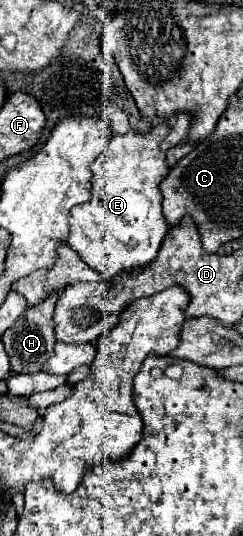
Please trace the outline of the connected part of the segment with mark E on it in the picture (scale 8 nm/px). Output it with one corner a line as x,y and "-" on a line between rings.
170,122
152,126
148,132
136,132
130,128
126,134
114,134
108,148
92,164
92,198
70,210
70,236
66,244
92,268
96,268
106,282
122,270
132,270
152,262
160,250
160,244
168,232
168,222
162,214
160,182
168,176
166,154
160,150
160,142
168,136

